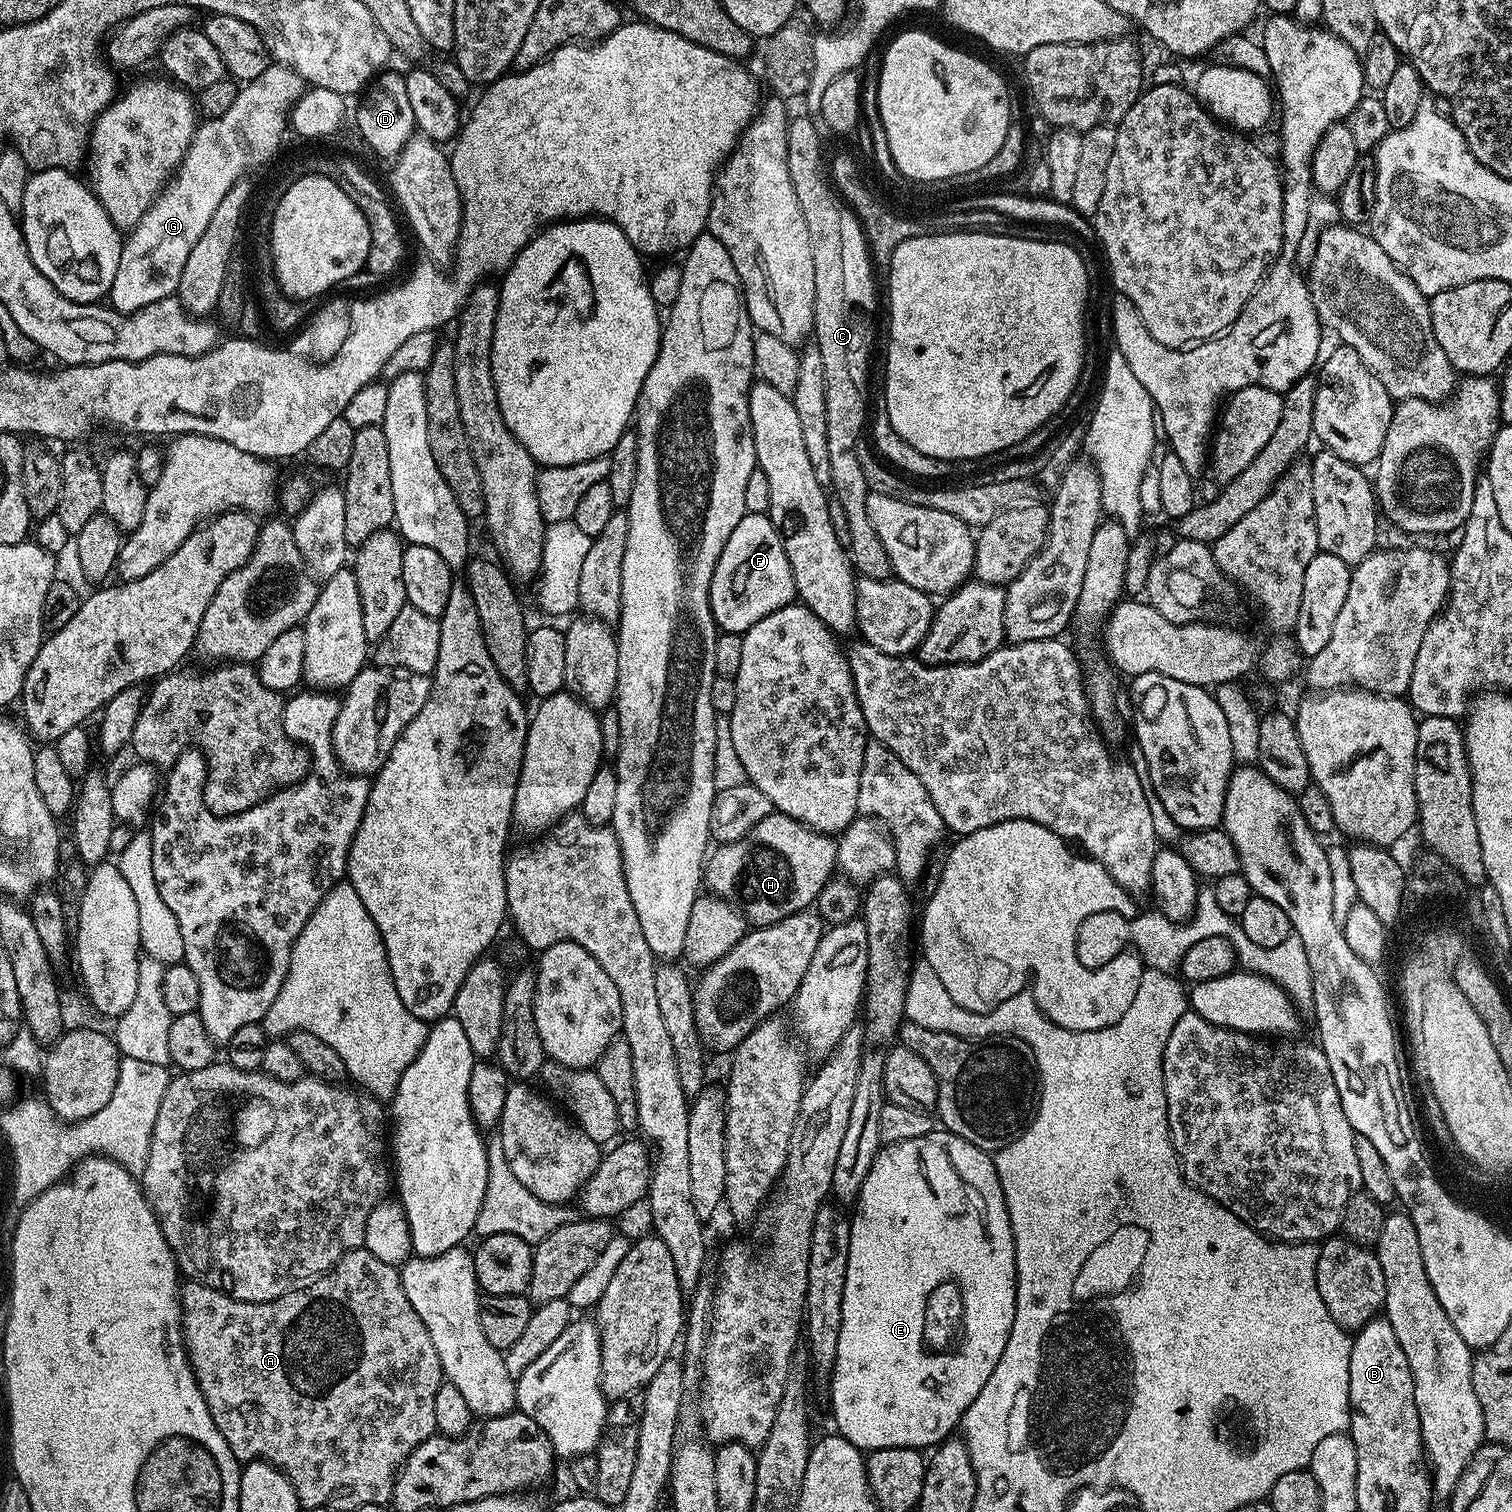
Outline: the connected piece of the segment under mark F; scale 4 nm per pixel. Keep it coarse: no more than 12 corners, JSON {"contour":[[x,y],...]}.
{"contour":[[765,513],[734,526],[714,566],[720,632],[746,633],[796,599]]}

